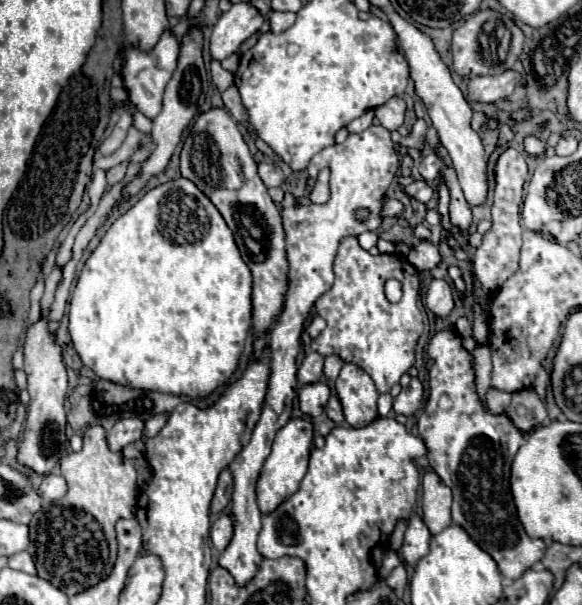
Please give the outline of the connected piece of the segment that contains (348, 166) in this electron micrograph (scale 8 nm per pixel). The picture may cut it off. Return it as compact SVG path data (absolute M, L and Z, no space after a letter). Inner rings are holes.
M372 125L362 133L350 133L348 139L340 145L330 145L316 153L310 161L307 171L311 178L316 178L321 169L330 169L330 199L324 205L294 205L282 209L284 229L286 229L286 251L290 263L290 287L284 301L284 311L270 331L270 377L268 377L268 391L262 407L262 415L252 431L250 443L236 455L234 463L230 463L230 471L234 475L234 495L232 495L232 517L234 517L234 537L230 545L220 555L220 565L234 577L238 587L250 583L262 563L262 555L256 549L258 533L262 529L262 515L256 505L256 481L262 471L264 461L270 455L270 447L274 435L290 421L292 401L298 389L296 379L296 355L300 351L300 335L304 331L306 319L312 315L316 301L332 287L334 271L332 261L338 249L338 241L346 235L360 235L362 231L378 231L382 225L380 215L380 199L386 193L390 181L398 171L398 155L394 143L390 139L390 131L382 125ZM358 207L368 207L370 217L366 221L356 221L354 211Z

